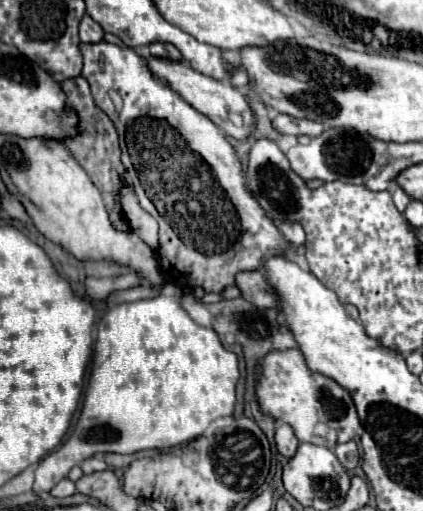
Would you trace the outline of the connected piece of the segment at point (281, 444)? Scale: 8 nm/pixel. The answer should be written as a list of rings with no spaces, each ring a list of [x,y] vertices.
[[[277,424],[275,428],[275,442],[277,442],[277,450],[285,456],[285,458],[293,458],[295,450],[299,448],[299,440],[295,438],[295,432],[291,426],[287,424]]]

